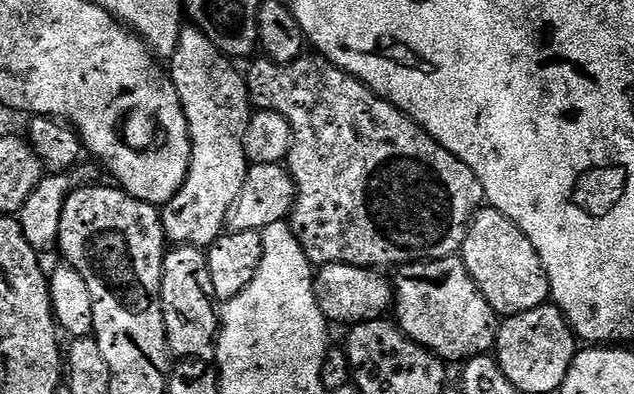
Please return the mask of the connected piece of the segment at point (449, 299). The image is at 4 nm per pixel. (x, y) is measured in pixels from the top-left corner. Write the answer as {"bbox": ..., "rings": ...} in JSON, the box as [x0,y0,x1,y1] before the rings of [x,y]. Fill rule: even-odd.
{"bbox":[394,257,499,365],"rings":[[[460,257],[407,263],[396,268],[394,275],[395,322],[411,341],[456,365],[477,355],[488,355],[496,348],[499,316],[487,305],[487,297],[483,297]]]}

